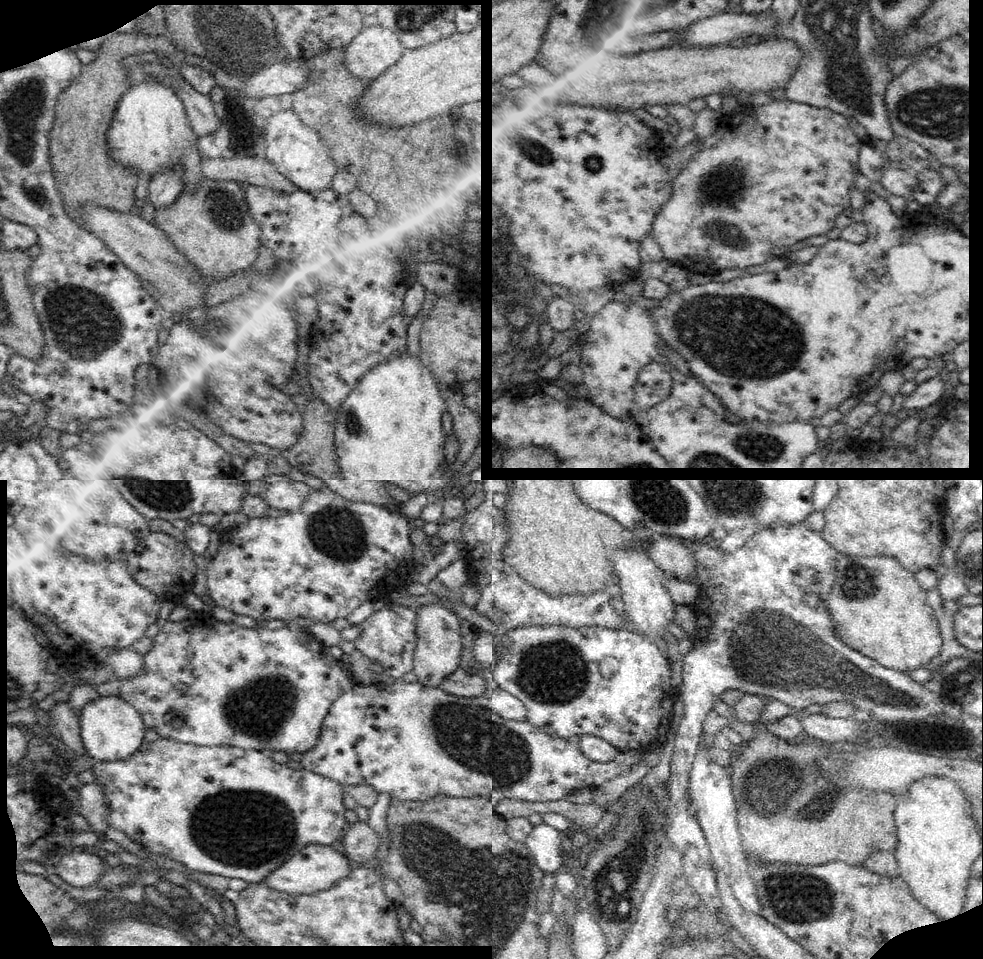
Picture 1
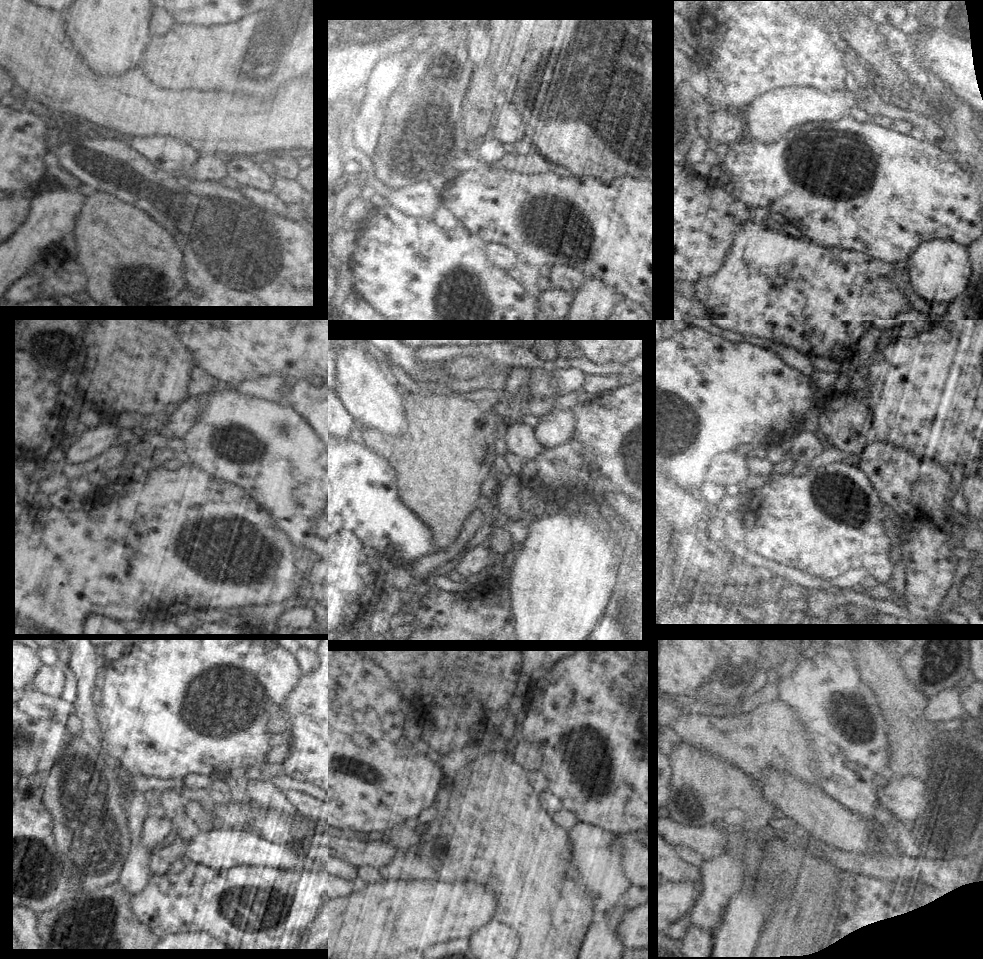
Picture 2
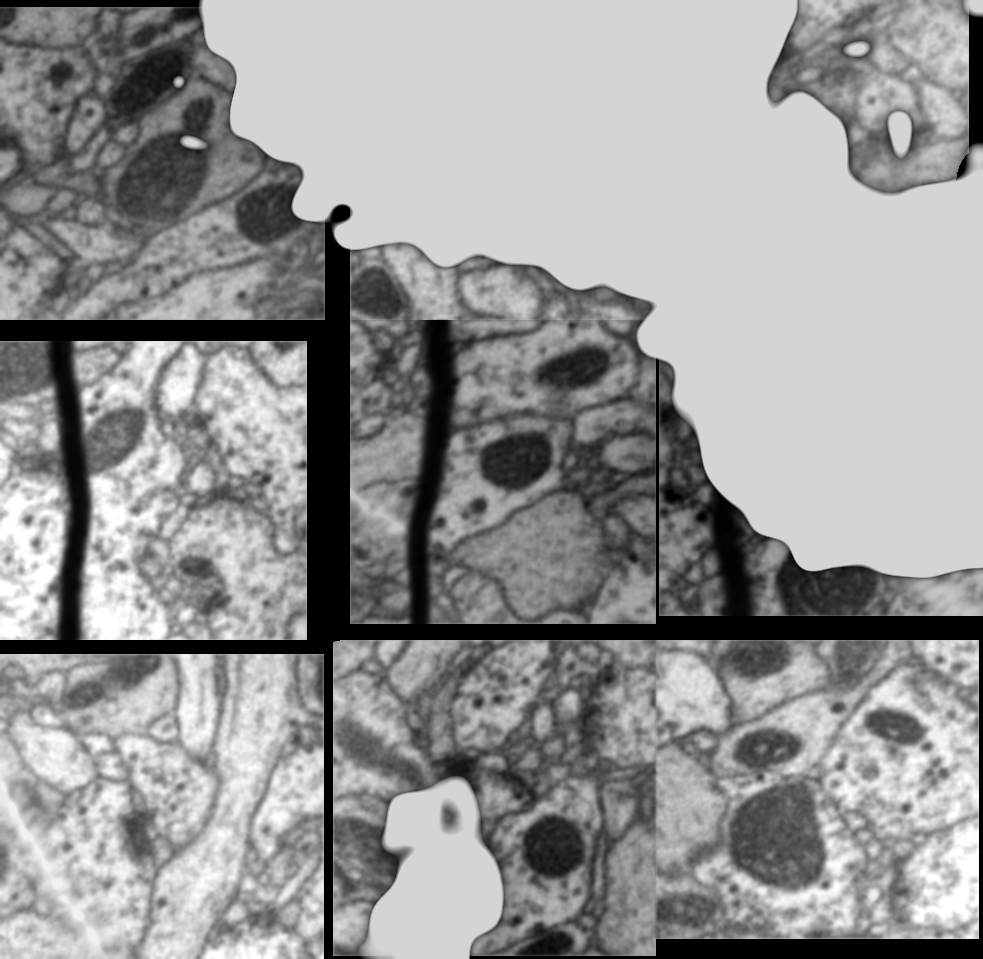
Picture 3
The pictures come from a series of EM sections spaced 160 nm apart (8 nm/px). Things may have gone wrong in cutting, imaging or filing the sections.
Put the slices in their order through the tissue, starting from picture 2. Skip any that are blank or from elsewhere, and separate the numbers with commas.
2, 1, 3

